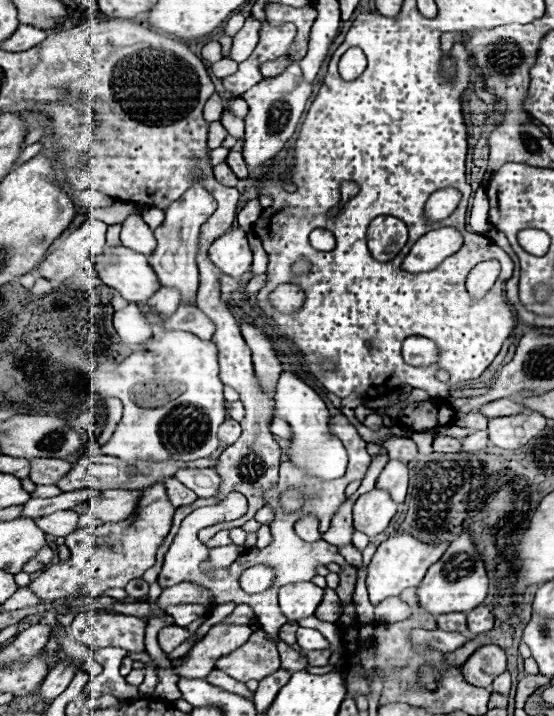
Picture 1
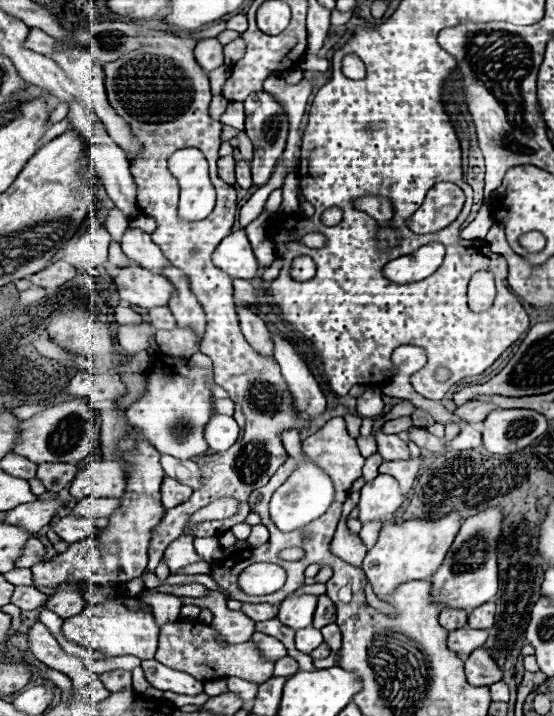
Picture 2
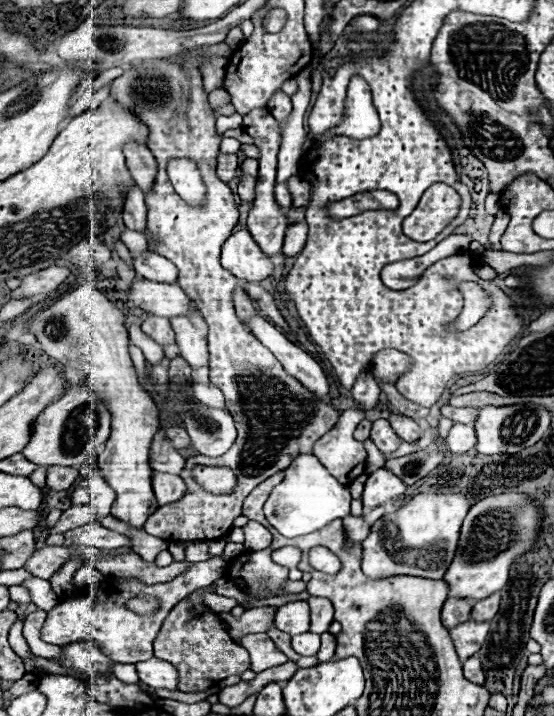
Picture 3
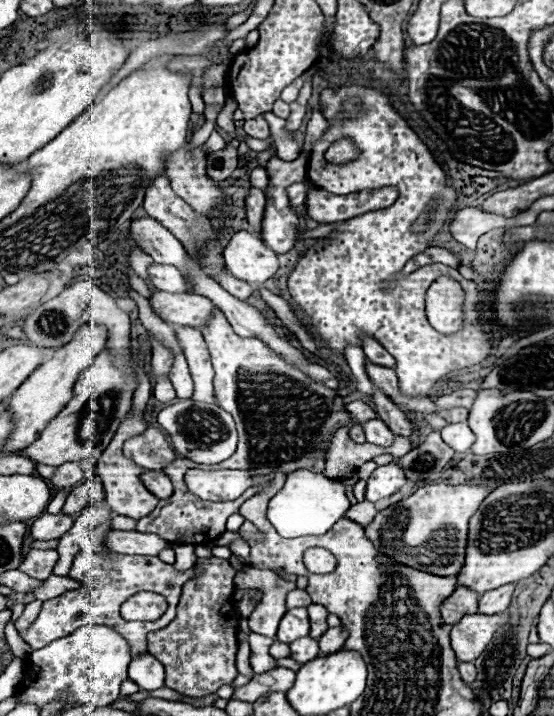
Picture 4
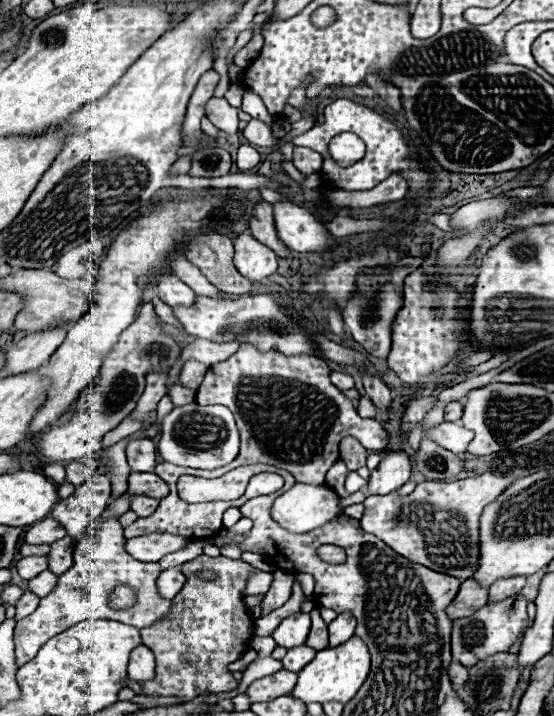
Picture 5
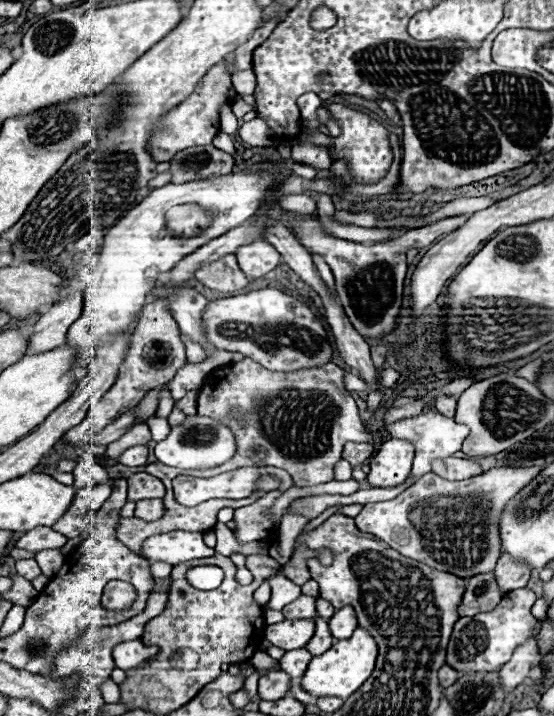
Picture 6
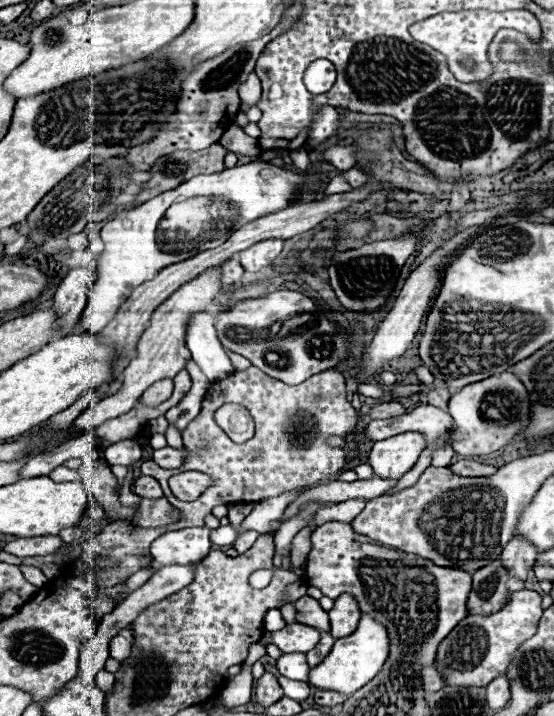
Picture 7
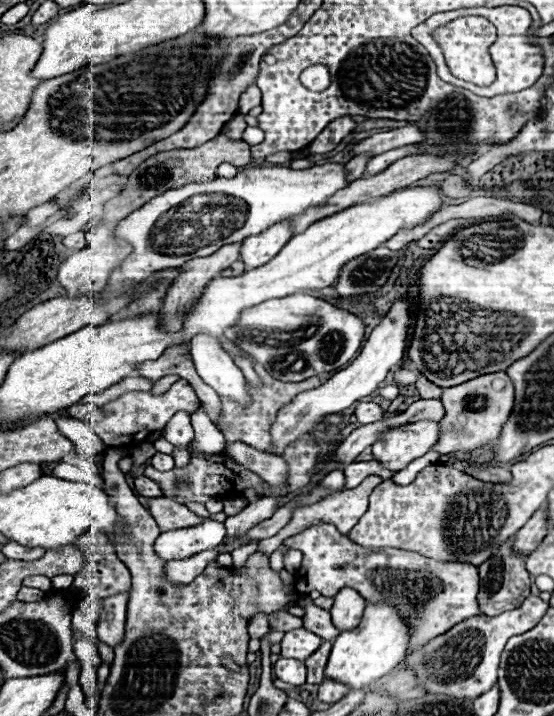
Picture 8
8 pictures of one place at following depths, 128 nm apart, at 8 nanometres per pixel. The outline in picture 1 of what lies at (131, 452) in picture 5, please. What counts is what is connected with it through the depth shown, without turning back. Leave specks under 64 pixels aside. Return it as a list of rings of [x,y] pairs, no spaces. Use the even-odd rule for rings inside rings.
[[[182,468],[174,474],[184,486],[198,494],[198,498],[210,498],[218,492],[220,476],[212,468]]]

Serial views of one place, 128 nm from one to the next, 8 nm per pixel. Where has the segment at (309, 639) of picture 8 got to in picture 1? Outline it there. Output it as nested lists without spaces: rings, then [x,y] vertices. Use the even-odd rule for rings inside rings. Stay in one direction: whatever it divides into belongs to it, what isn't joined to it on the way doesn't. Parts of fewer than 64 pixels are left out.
[[[312,582],[286,584],[280,588],[280,608],[288,622],[300,622],[314,616],[318,604],[322,602],[324,590]]]

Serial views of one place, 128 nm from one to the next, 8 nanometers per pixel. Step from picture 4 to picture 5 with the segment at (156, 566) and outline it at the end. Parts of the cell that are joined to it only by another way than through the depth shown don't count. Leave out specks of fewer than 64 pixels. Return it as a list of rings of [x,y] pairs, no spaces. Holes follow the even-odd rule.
[[[106,518],[98,524],[96,532],[82,540],[74,548],[74,564],[70,570],[58,576],[58,582],[54,590],[40,598],[40,606],[26,618],[18,620],[16,632],[14,632],[14,644],[16,644],[16,664],[24,666],[28,660],[32,660],[40,646],[48,642],[48,638],[60,634],[60,630],[68,630],[68,626],[74,626],[76,622],[84,622],[90,618],[108,618],[118,620],[136,628],[146,628],[152,622],[160,620],[170,610],[170,600],[164,600],[158,596],[156,580],[160,574],[158,564],[144,564],[136,562],[126,550],[122,536],[122,526],[118,518]],[[128,584],[136,590],[136,604],[128,610],[112,610],[108,608],[108,594],[114,586]]]

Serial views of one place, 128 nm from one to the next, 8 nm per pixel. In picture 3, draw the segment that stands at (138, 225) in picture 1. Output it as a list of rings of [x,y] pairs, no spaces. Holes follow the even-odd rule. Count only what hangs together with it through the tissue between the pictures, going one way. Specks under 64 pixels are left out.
[[[142,252],[138,258],[134,258],[134,268],[140,276],[156,282],[168,282],[174,284],[178,278],[178,270],[168,258],[156,254],[156,252]]]

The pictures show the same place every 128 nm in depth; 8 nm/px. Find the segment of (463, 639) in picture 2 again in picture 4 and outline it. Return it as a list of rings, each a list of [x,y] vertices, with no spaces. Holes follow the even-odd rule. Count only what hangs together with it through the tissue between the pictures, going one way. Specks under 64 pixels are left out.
[[[508,610],[492,616],[474,614],[464,616],[458,624],[452,626],[452,648],[460,662],[474,662],[484,648],[492,642],[498,628],[508,628]]]

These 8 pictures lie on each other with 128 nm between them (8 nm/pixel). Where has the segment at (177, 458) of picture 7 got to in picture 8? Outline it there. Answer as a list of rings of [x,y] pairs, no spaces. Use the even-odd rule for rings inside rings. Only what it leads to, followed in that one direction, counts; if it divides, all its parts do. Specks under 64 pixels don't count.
[[[162,452],[154,454],[154,456],[150,458],[150,464],[152,464],[156,470],[162,470],[162,472],[166,472],[166,470],[172,470],[172,468],[174,468],[174,460],[172,460],[172,456],[162,454]]]

